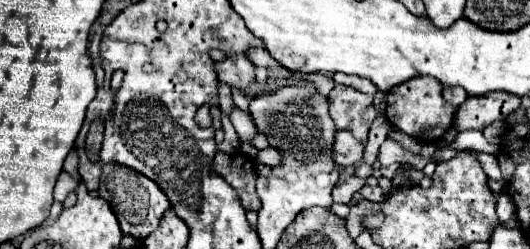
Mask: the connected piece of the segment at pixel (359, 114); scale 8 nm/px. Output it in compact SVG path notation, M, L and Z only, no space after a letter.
M336 85L330 95L330 117L338 129L348 129L356 139L366 141L368 129L376 119L372 95L364 95L352 87Z

